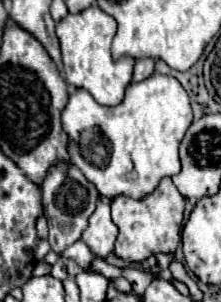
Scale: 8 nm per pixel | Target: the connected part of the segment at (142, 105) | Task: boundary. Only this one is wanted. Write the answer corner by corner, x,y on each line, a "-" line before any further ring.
153,72
143,82
131,82
123,102
117,106
101,106
87,90
77,88
69,96
61,120
69,138
69,160
97,186
101,196
145,198
163,176
173,176
181,170
177,150
193,112
179,80

